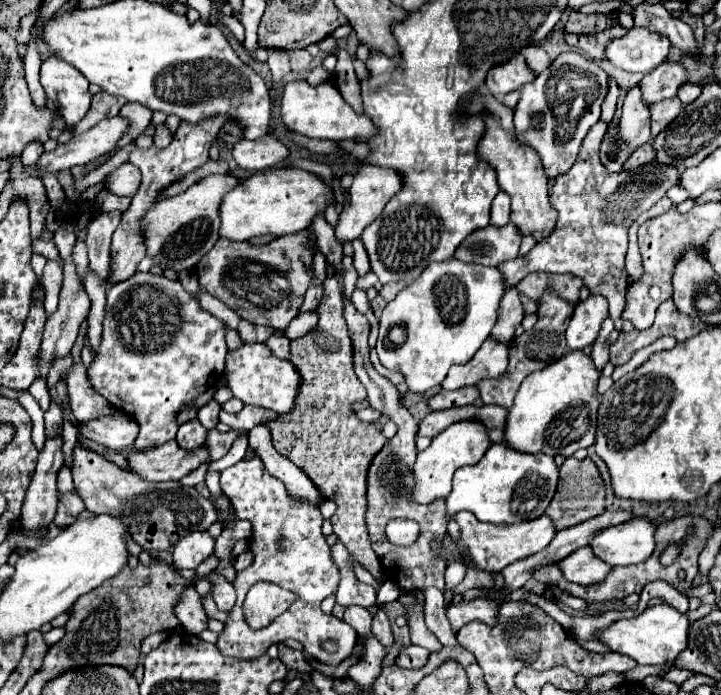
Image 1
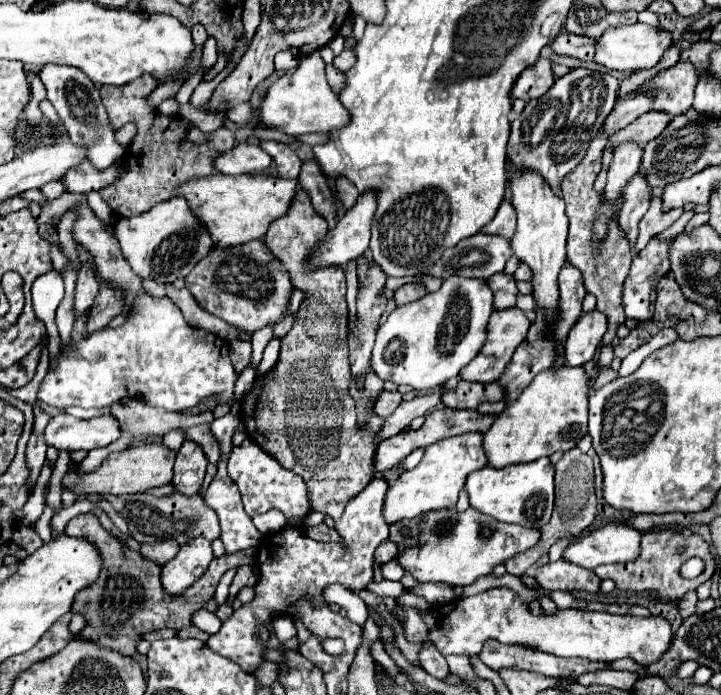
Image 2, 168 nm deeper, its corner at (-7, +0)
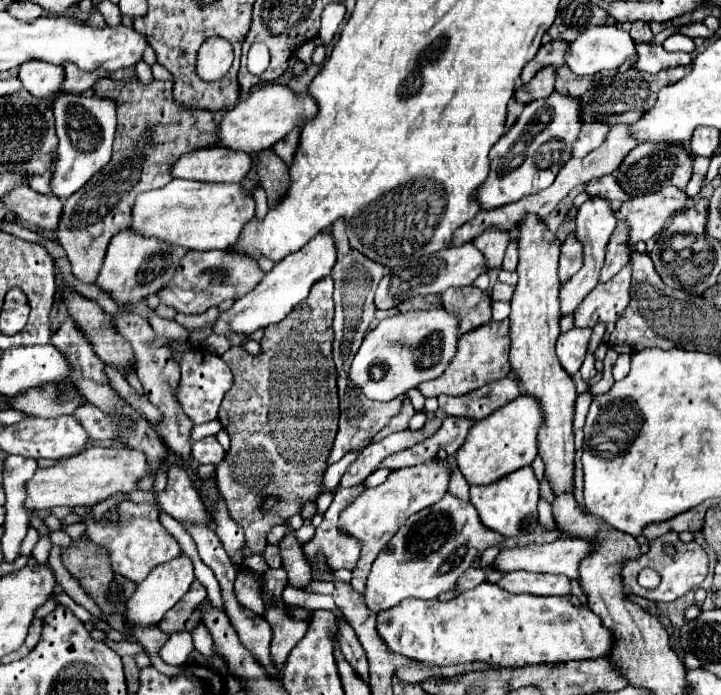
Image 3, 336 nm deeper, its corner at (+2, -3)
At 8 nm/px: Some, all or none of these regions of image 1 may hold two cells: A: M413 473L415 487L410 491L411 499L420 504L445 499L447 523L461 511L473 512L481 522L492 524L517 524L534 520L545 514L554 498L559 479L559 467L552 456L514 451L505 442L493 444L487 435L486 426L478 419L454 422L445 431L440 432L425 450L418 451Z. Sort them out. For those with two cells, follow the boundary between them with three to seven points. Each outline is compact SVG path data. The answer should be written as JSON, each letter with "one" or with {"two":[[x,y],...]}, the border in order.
{"A":{"two":[[491,443],[475,463],[462,465],[453,474],[452,486],[445,498]]}}

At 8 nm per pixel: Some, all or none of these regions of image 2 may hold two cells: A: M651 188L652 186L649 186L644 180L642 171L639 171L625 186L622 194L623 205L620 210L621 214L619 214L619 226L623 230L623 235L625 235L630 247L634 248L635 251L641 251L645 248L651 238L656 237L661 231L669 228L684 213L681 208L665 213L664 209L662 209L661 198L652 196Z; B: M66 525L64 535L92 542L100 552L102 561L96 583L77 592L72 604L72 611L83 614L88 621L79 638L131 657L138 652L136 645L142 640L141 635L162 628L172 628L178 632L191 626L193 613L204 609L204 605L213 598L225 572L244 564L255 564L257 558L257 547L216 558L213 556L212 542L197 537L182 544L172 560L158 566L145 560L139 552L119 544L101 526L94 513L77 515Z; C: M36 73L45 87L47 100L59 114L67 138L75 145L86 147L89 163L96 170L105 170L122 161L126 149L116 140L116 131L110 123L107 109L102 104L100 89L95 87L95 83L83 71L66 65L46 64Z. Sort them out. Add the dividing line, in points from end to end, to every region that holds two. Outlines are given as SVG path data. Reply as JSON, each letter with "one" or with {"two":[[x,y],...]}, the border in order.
{"A":{"two":[[652,196],[648,200],[646,211],[638,221],[637,236],[633,243],[634,247]]},"B":{"two":[[213,556],[204,572],[182,595],[177,596],[168,595],[161,587],[160,566]]},"C":"one"}

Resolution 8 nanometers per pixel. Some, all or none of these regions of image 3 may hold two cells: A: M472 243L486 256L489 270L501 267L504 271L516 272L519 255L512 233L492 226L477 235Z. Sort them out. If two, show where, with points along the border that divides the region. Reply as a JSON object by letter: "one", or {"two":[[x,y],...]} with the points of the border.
{"A":{"two":[[512,237],[505,248],[501,266]]}}

